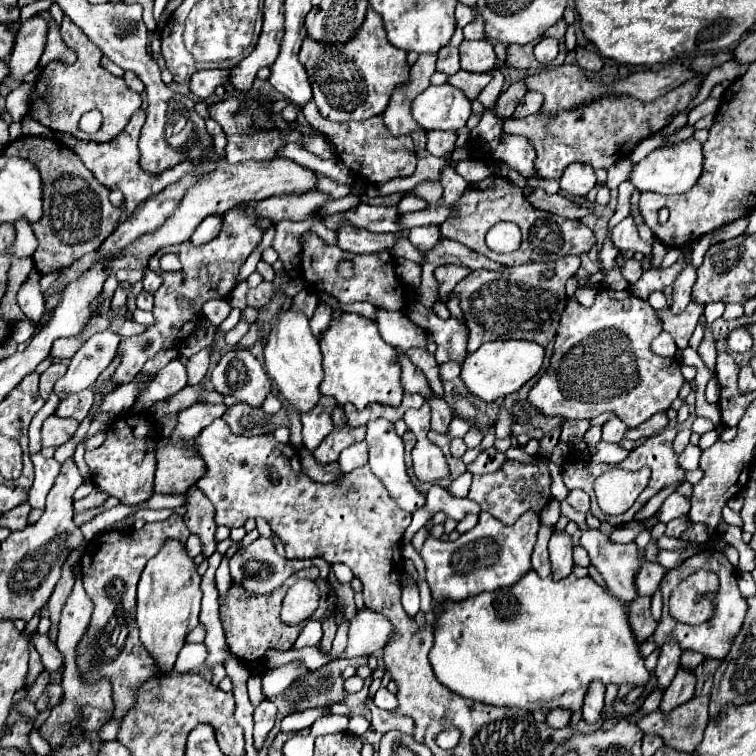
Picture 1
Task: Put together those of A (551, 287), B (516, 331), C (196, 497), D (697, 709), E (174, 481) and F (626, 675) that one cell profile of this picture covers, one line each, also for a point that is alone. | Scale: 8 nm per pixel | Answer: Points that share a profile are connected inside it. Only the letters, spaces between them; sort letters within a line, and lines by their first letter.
A B
C
D
E
F

